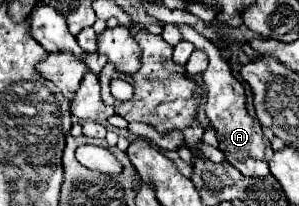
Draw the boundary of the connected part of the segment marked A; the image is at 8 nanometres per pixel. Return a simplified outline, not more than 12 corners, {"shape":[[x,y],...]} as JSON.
{"shape":[[189,25],[209,57],[205,111],[219,149],[243,175],[269,175],[273,149],[245,109],[245,89],[219,47]]}

